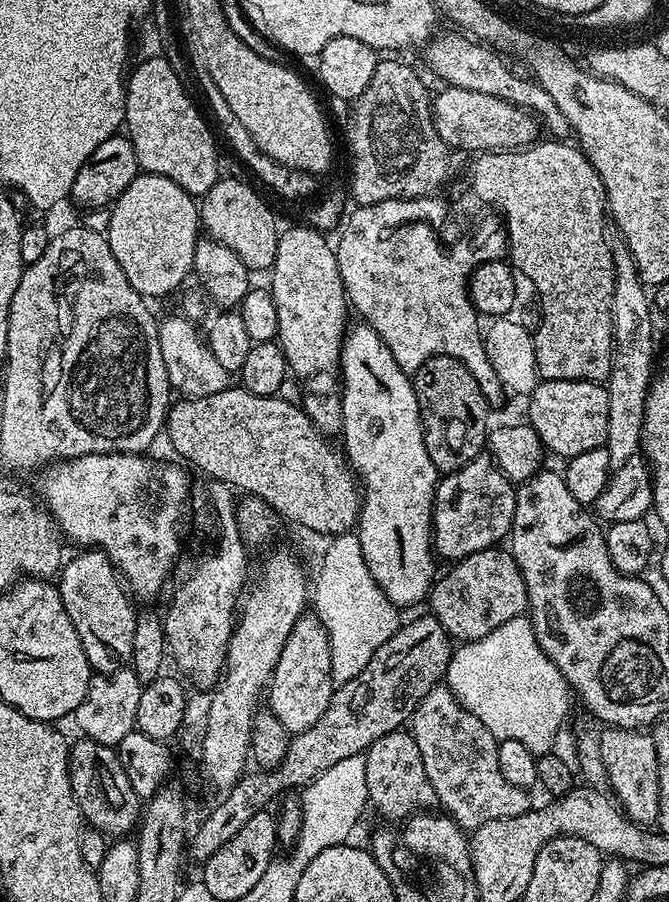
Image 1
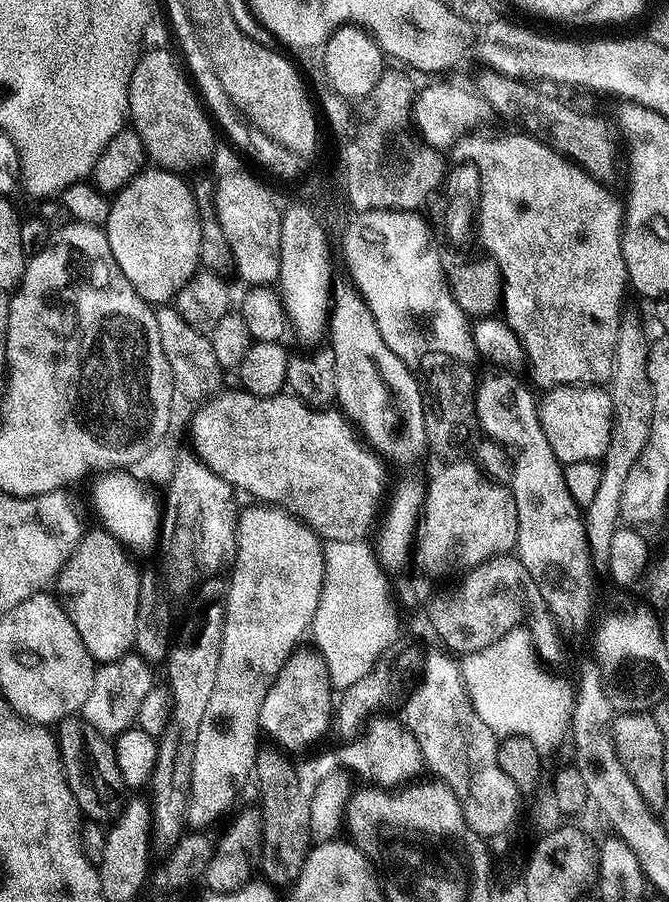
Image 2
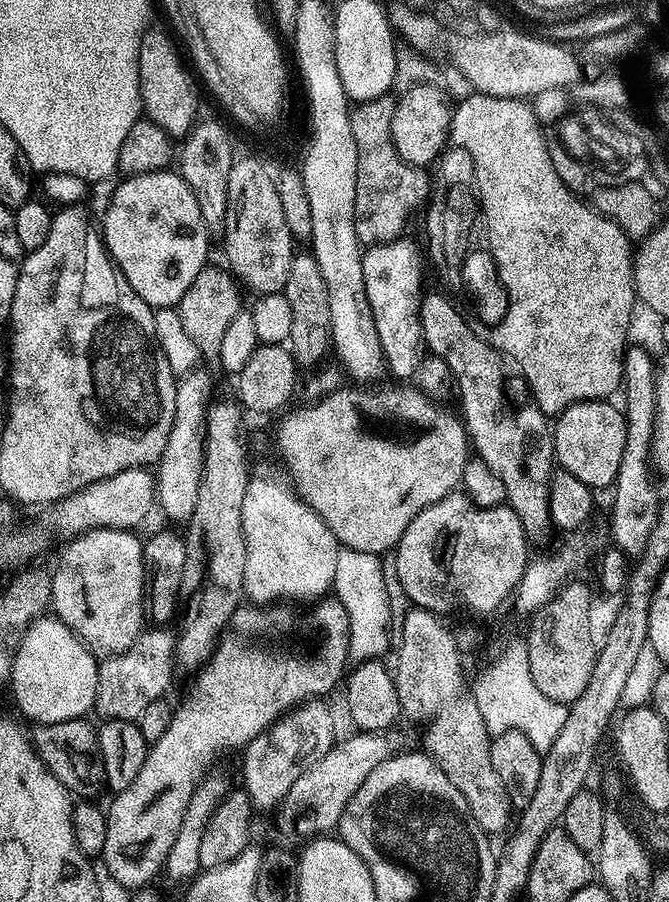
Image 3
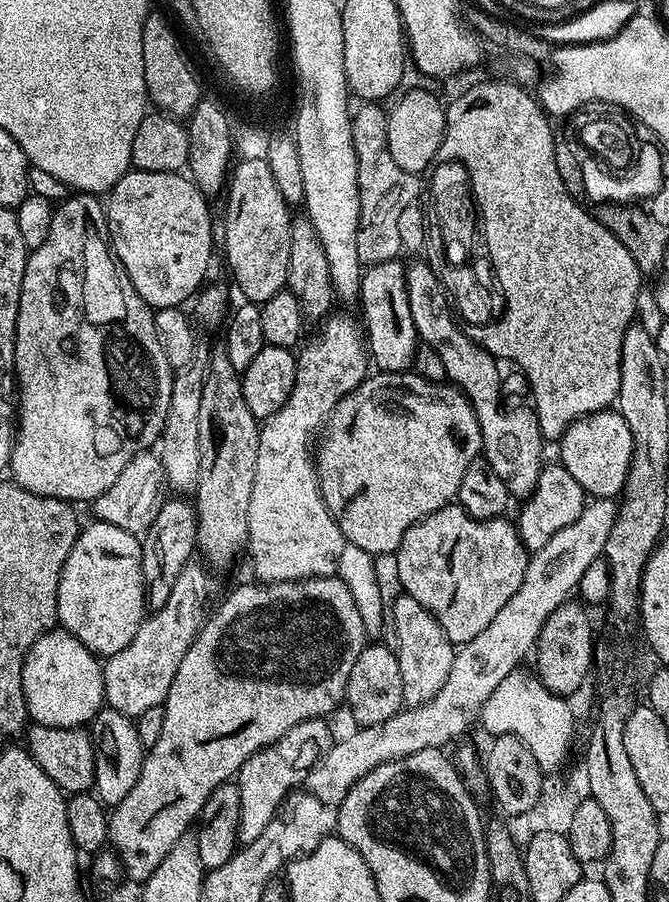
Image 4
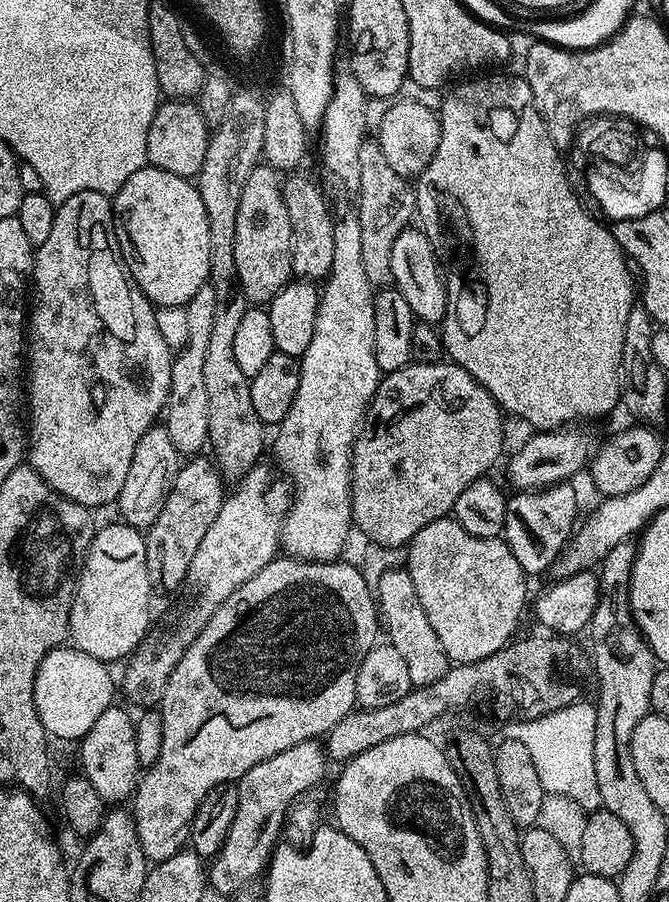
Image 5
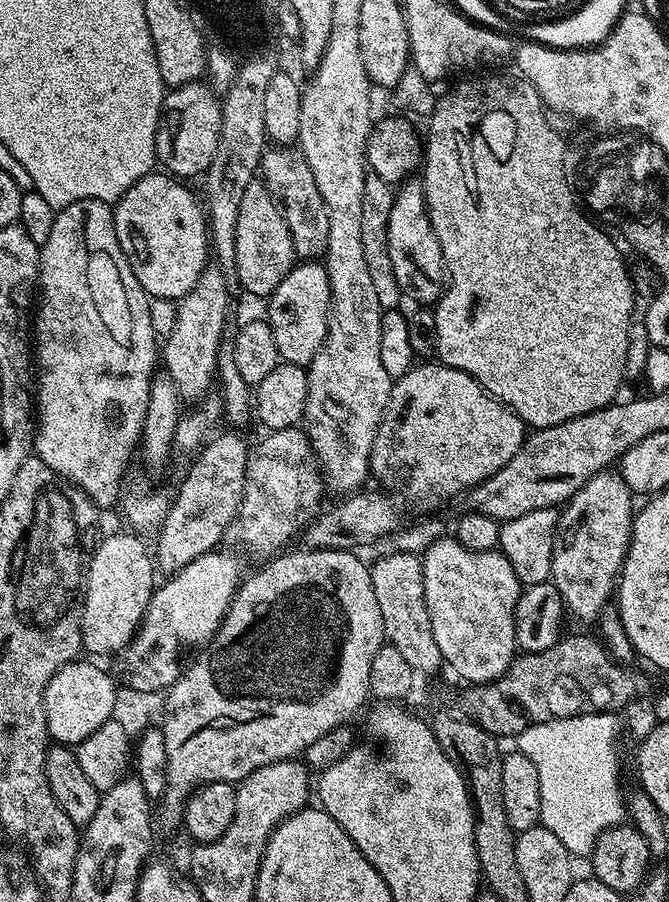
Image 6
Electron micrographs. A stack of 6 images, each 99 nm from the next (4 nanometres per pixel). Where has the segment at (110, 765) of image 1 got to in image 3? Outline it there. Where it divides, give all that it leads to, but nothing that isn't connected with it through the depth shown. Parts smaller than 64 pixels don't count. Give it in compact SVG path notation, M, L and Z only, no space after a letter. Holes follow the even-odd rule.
M84 718L68 719L66 722L39 724L33 727L30 739L39 756L52 774L68 792L81 799L95 799L105 787L105 768L102 766L101 748L97 731Z

